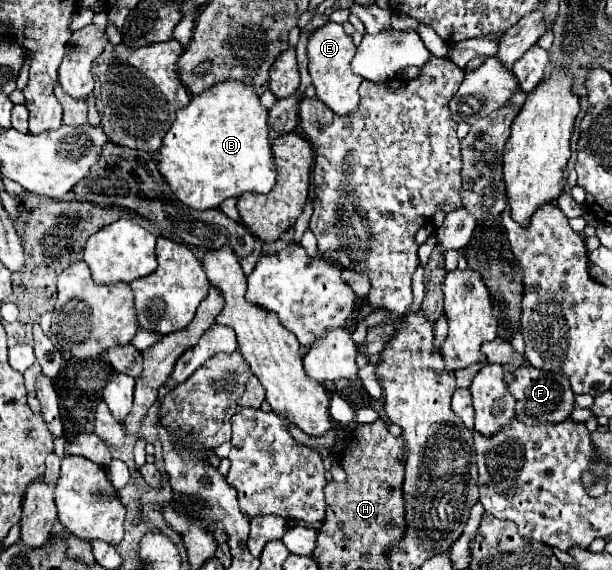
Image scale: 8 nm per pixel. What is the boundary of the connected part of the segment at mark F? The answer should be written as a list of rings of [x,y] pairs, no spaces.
[[[523,364],[515,370],[515,380],[509,384],[509,392],[513,394],[515,402],[515,418],[521,420],[523,424],[535,426],[539,424],[559,424],[563,420],[569,418],[571,410],[573,410],[573,400],[575,394],[571,392],[569,380],[563,378],[563,374],[551,374],[551,372],[543,372],[533,368],[531,364]]]

